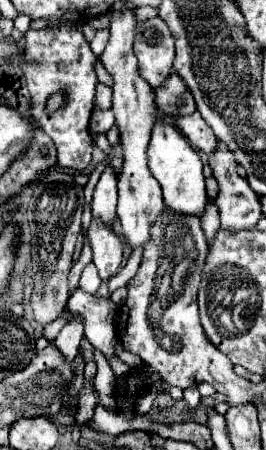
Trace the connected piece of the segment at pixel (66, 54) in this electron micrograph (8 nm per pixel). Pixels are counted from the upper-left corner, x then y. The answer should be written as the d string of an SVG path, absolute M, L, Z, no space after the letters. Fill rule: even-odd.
M68 25L68 29L30 29L26 35L26 49L24 49L24 63L22 63L22 71L32 95L32 117L36 117L38 125L54 139L56 149L58 149L58 161L60 161L60 153L92 153L94 147L94 139L88 131L88 121L94 109L94 93L96 93L96 71L94 71L94 63L96 63L96 55L90 51L90 45L82 33L82 25ZM54 91L62 91L64 93L64 109L58 109L56 113L48 113L46 111L46 101L48 97L54 95Z

